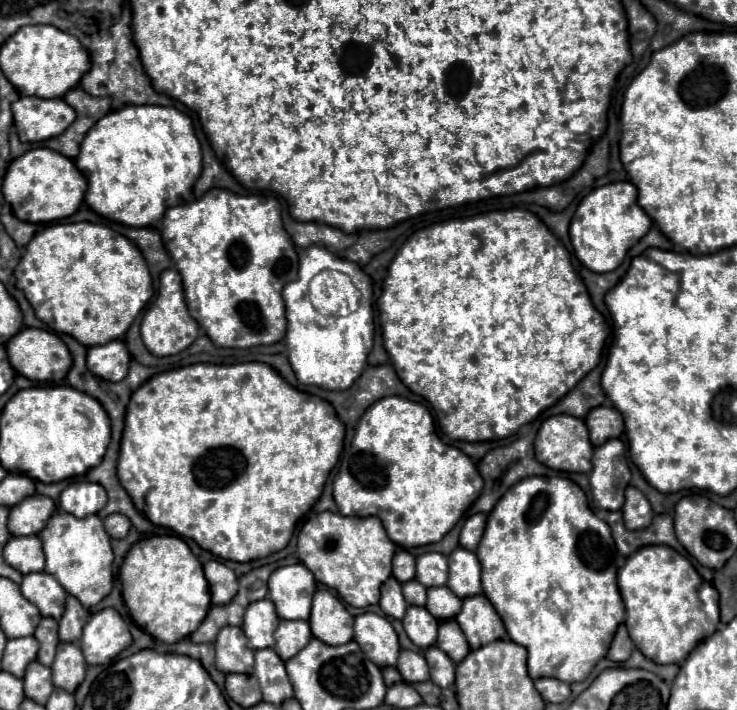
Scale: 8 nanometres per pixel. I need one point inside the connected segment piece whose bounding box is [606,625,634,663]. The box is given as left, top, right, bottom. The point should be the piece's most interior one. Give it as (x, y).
(621, 648)

